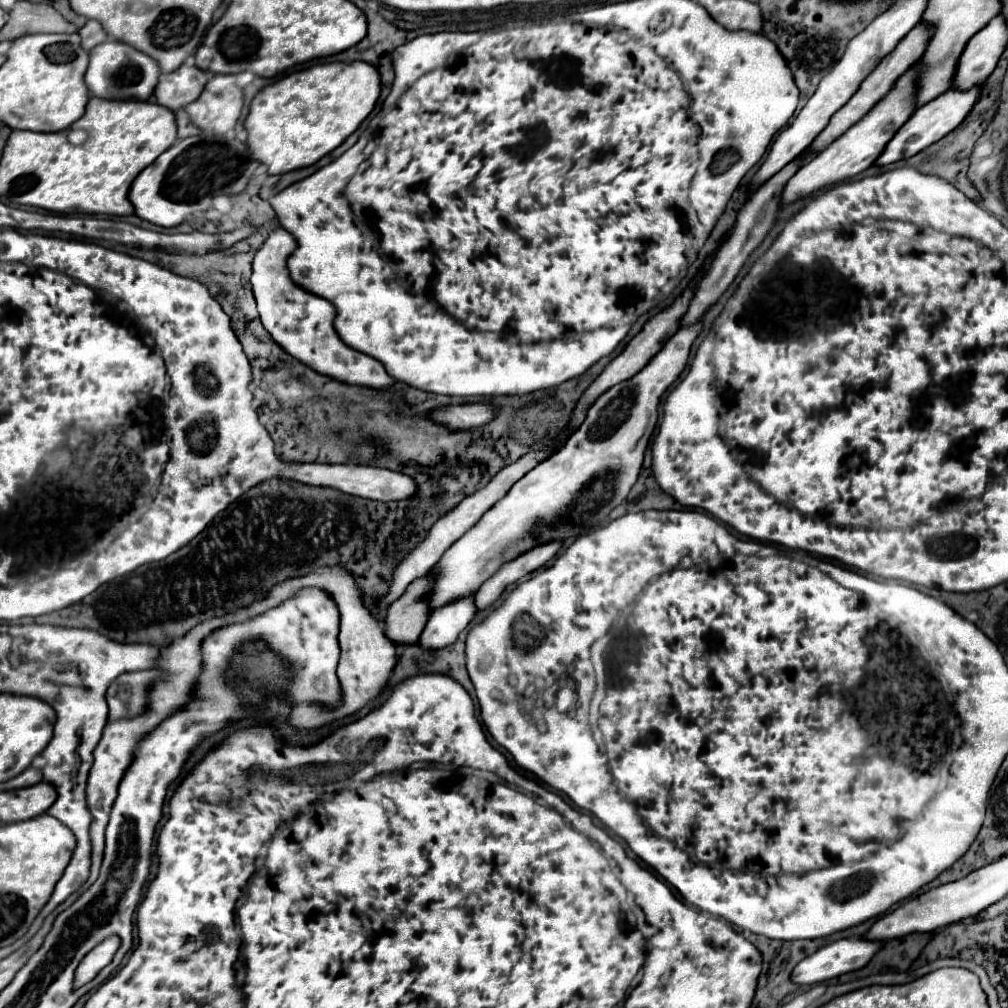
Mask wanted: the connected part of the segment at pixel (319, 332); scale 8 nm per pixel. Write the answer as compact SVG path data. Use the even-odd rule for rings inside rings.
M276 229L262 245L262 249L256 253L252 263L252 291L258 303L258 313L262 319L262 325L272 335L272 339L286 349L292 357L298 361L314 367L318 373L326 373L328 377L334 377L344 383L356 383L366 387L390 387L394 379L386 373L380 361L368 357L366 353L360 353L346 343L340 341L332 321L334 321L334 307L306 289L292 283L286 271L286 259L294 251L296 243L288 231Z

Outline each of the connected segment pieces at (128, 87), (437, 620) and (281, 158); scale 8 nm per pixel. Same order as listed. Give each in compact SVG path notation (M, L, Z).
M104 41L90 49L90 63L84 73L84 83L90 91L90 95L100 97L100 99L110 99L110 101L126 101L126 99L138 99L146 101L154 85L158 83L158 63L146 53L140 53L138 49L122 43L122 41Z
M474 593L458 597L444 607L438 607L432 611L426 631L422 631L420 643L430 649L442 649L450 643L454 643L460 635L460 631L470 623L470 619L476 613Z
M364 61L324 63L324 65L314 65L302 71L288 73L282 79L260 89L250 103L248 117L244 119L244 129L248 131L246 143L248 143L250 159L266 165L270 175L280 175L300 167L314 165L324 155L334 151L350 133L356 131L356 127L374 109L378 95L380 95L378 71L370 69L370 65L366 65Z

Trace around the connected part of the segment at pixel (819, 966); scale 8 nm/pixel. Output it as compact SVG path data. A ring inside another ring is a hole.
M864 937L838 939L802 959L792 971L792 981L800 987L810 987L848 971L862 969L880 951L880 947L882 941L870 941Z

